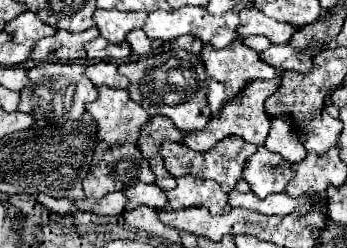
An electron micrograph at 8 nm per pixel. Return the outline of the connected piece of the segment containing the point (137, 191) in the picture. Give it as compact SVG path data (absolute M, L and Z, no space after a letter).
M137 182L135 186L127 188L125 190L125 196L127 196L127 210L135 208L137 204L143 204L143 206L151 206L151 208L163 208L167 204L167 198L165 198L165 192L157 186L157 184L145 184L145 182Z

